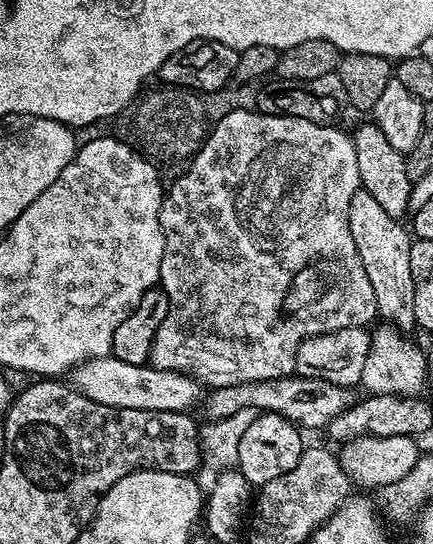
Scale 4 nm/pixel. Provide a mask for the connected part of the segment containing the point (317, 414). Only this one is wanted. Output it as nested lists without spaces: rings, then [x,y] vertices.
[[[277,378],[276,380],[260,380],[248,384],[236,384],[235,386],[220,386],[211,389],[205,395],[206,418],[215,420],[230,417],[240,408],[254,408],[259,412],[279,414],[289,422],[297,424],[303,431],[318,430],[329,427],[330,421],[340,412],[344,412],[352,404],[351,391],[345,386],[328,384],[328,380],[319,378]]]

